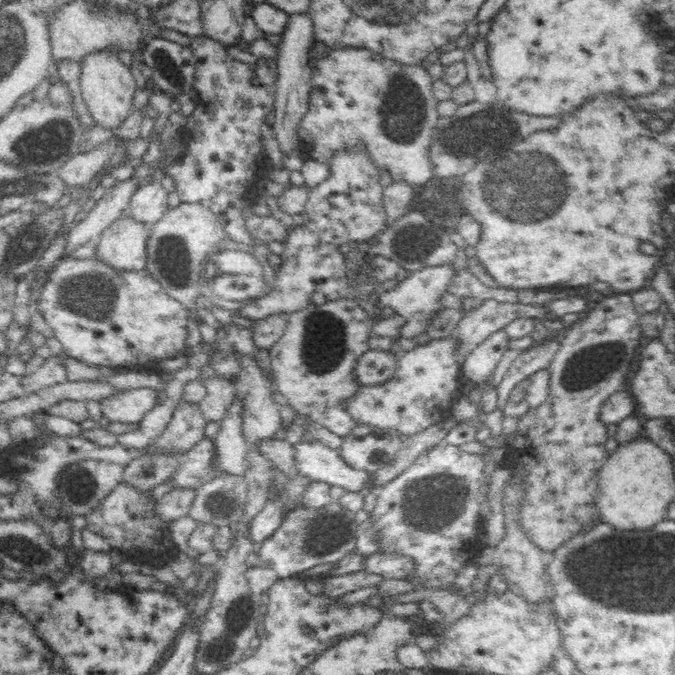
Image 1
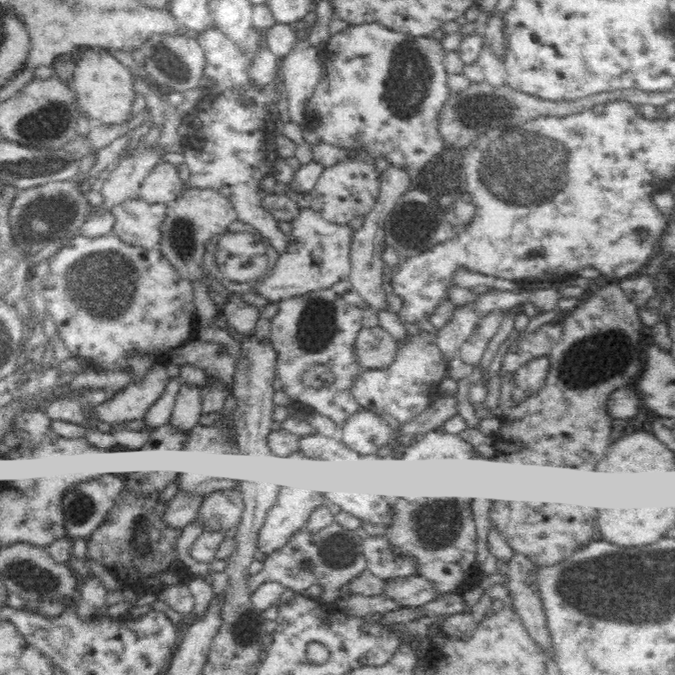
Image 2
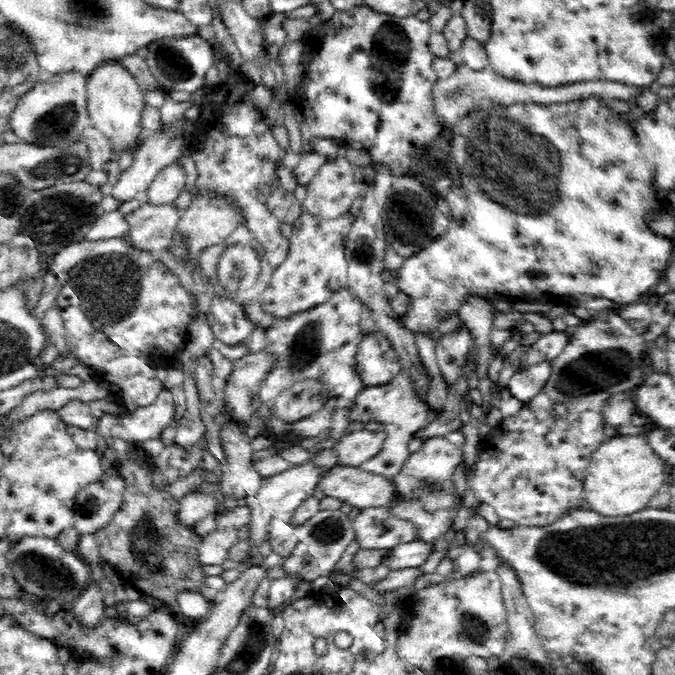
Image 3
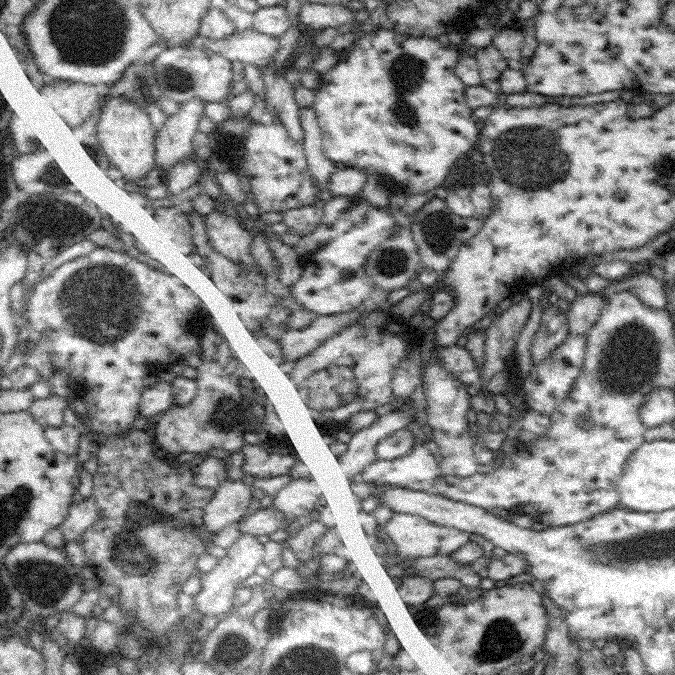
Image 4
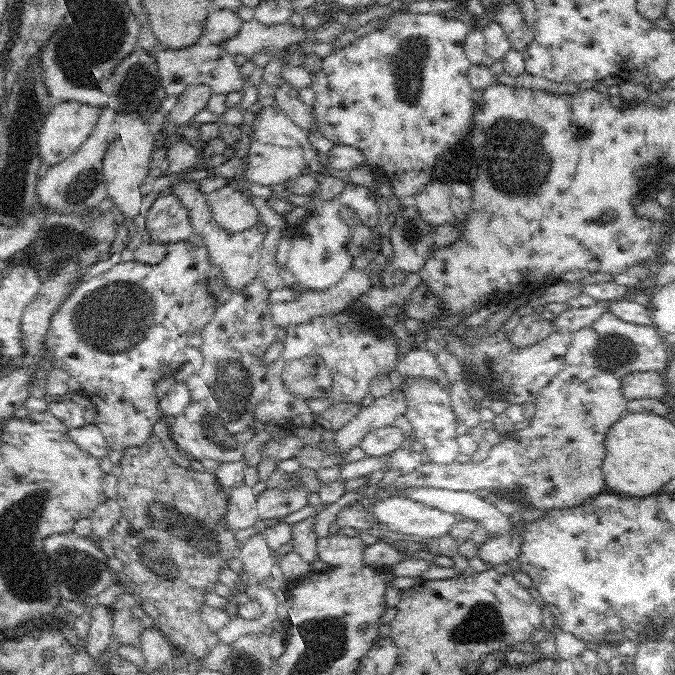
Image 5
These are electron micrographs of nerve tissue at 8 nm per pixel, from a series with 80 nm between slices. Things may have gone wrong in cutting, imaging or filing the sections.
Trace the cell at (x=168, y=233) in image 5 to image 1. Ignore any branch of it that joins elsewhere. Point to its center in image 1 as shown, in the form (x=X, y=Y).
(x=123, y=246)

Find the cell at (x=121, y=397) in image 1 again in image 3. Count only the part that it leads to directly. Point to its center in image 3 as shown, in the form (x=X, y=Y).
(x=147, y=423)

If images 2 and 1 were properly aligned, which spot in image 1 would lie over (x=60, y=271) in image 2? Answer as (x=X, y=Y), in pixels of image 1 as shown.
(x=50, y=287)

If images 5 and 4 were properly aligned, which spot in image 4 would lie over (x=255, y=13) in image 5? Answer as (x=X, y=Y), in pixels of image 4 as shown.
(x=257, y=21)

